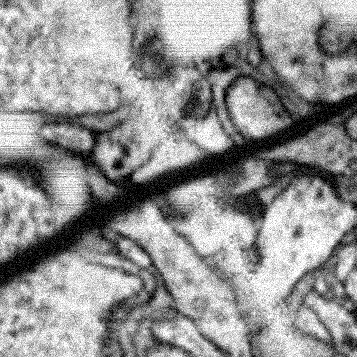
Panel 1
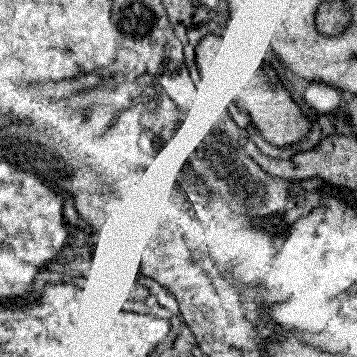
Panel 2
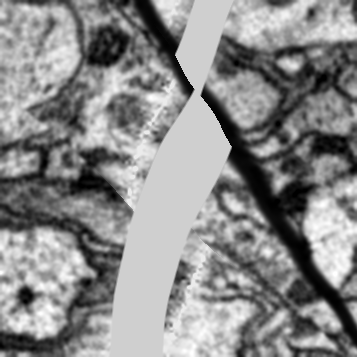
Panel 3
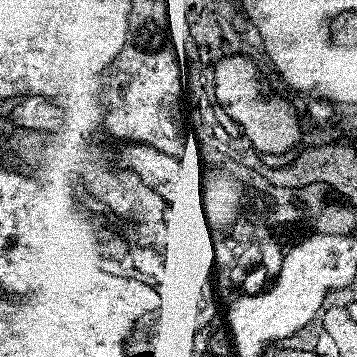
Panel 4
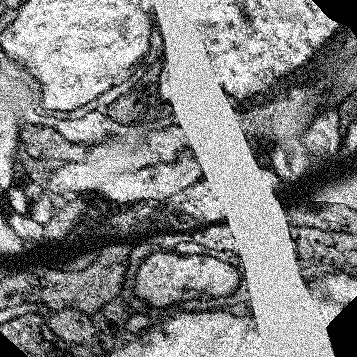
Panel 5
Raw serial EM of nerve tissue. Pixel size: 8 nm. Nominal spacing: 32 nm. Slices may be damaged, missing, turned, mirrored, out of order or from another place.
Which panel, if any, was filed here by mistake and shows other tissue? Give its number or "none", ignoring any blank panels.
none

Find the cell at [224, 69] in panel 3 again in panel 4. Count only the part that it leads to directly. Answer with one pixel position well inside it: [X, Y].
[272, 125]

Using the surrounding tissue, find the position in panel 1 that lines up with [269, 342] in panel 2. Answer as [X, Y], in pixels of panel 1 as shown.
[258, 338]

